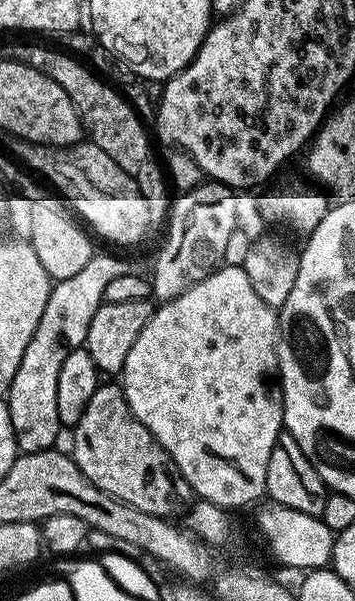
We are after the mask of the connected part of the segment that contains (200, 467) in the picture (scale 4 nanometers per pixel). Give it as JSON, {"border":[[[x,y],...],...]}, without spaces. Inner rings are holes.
{"border":[[[223,265],[221,268],[209,274],[204,280],[200,280],[200,284],[196,284],[192,288],[188,288],[188,292],[184,292],[180,296],[176,296],[171,302],[161,303],[155,309],[154,315],[148,320],[148,324],[144,324],[144,332],[140,332],[140,337],[136,339],[136,344],[132,344],[132,352],[128,352],[128,360],[124,360],[124,368],[120,375],[120,385],[124,396],[128,400],[128,404],[132,408],[132,412],[140,420],[140,424],[144,424],[144,428],[148,428],[152,432],[152,436],[156,441],[162,445],[168,452],[168,456],[172,456],[174,463],[180,468],[180,472],[184,476],[184,480],[188,480],[191,490],[203,502],[211,502],[223,508],[231,508],[230,506],[246,506],[249,502],[254,502],[258,497],[263,497],[266,494],[266,477],[268,476],[268,456],[272,456],[272,448],[278,444],[278,436],[283,433],[284,427],[282,425],[282,392],[281,389],[274,388],[270,390],[270,386],[266,383],[266,373],[269,370],[273,371],[278,364],[278,315],[276,310],[266,304],[264,300],[256,294],[252,283],[248,280],[241,266],[227,266]]]}

